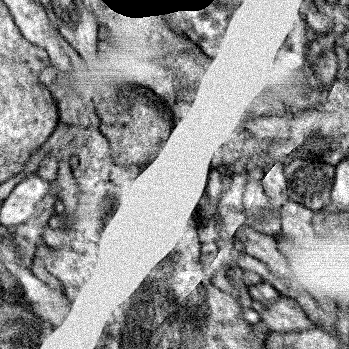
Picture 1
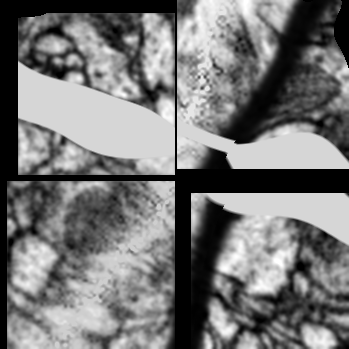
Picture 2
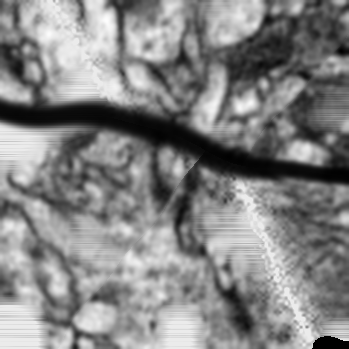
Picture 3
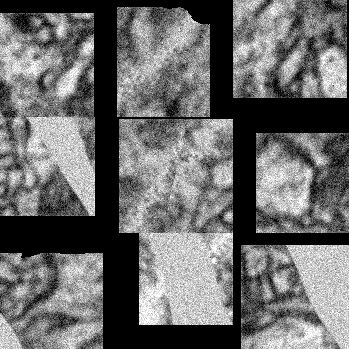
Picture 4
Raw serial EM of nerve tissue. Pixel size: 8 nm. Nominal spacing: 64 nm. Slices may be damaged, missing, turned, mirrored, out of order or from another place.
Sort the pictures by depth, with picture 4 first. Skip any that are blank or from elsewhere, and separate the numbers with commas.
4, 1, 3, 2

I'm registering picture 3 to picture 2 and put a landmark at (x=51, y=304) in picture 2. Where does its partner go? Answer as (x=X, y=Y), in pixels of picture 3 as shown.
(x=40, y=199)

